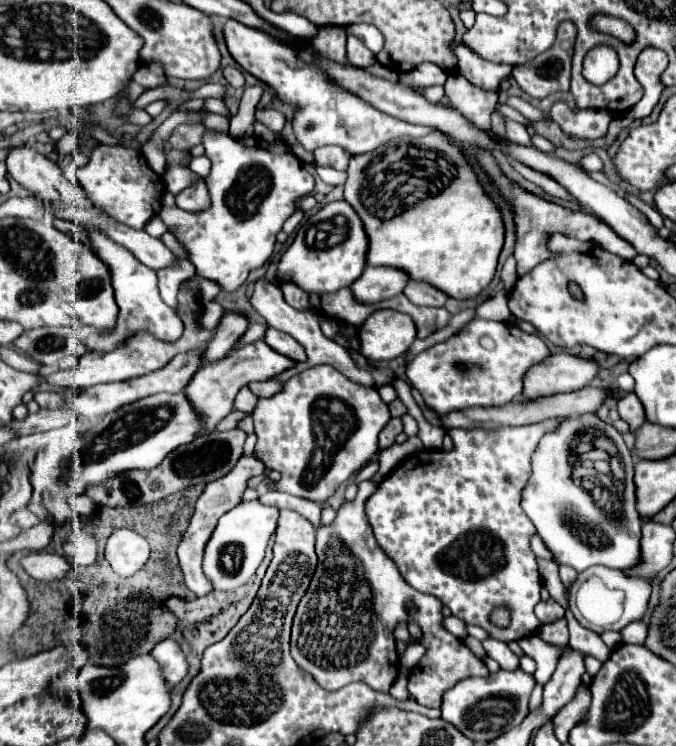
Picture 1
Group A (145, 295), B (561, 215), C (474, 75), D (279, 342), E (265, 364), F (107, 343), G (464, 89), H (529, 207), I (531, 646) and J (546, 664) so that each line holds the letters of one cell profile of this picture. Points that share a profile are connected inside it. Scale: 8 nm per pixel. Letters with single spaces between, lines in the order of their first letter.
A F
B H
C
D
E
G
I J

